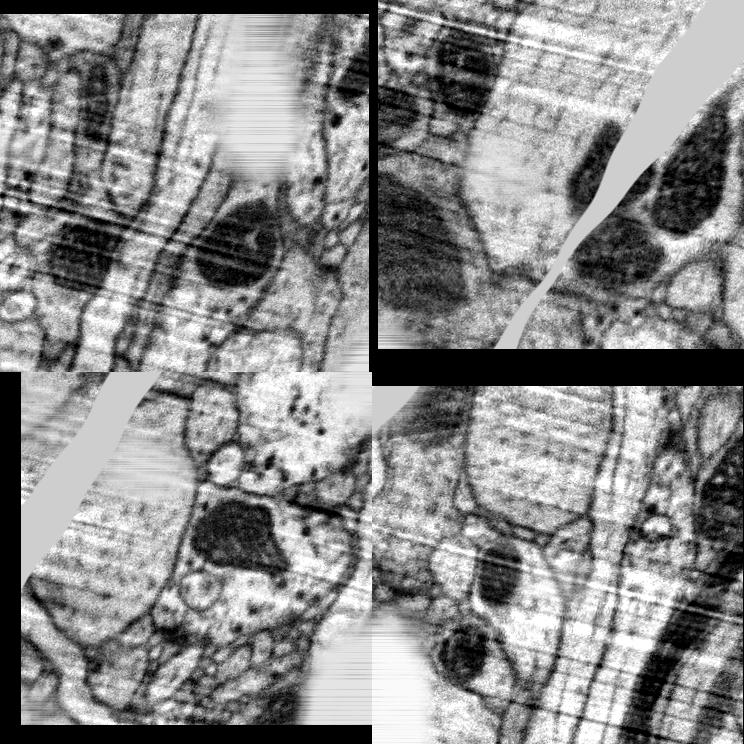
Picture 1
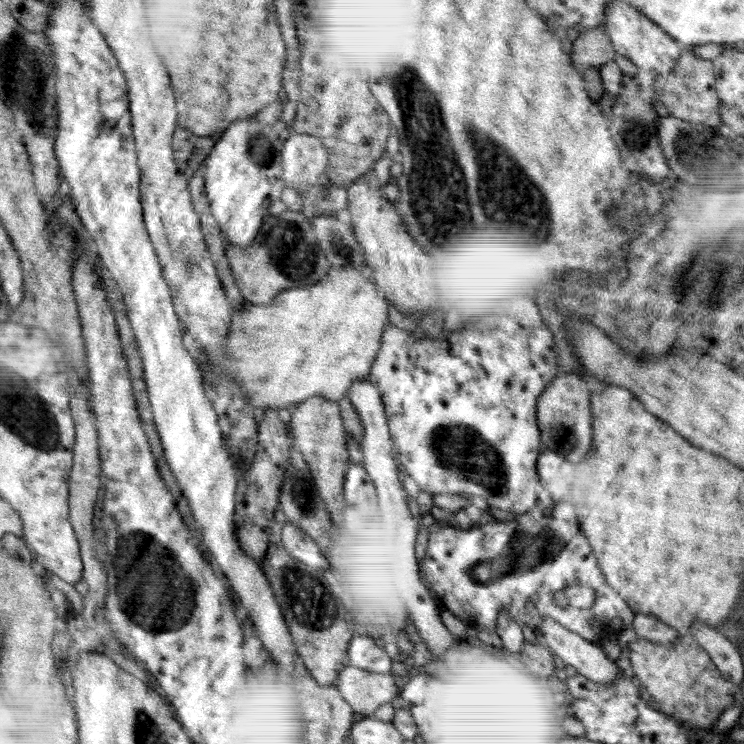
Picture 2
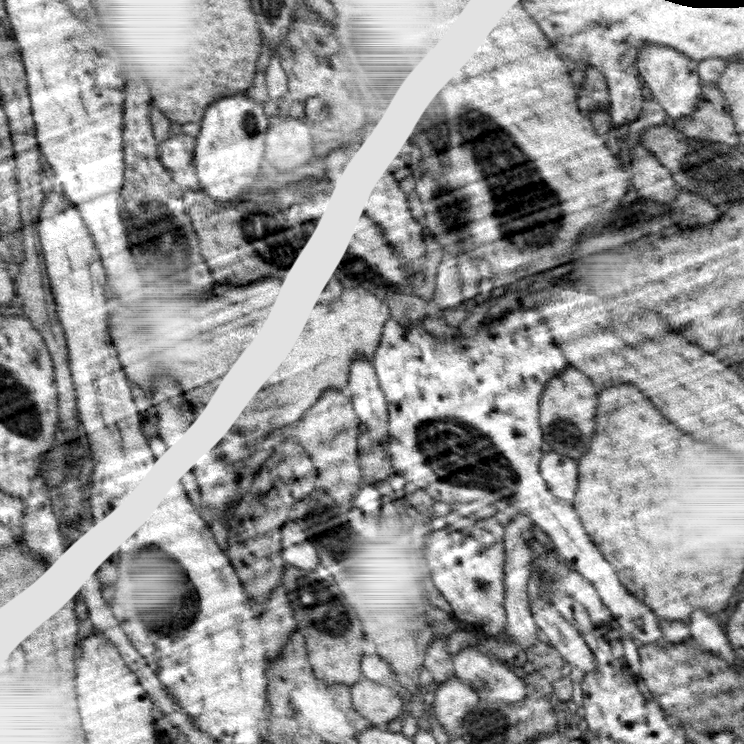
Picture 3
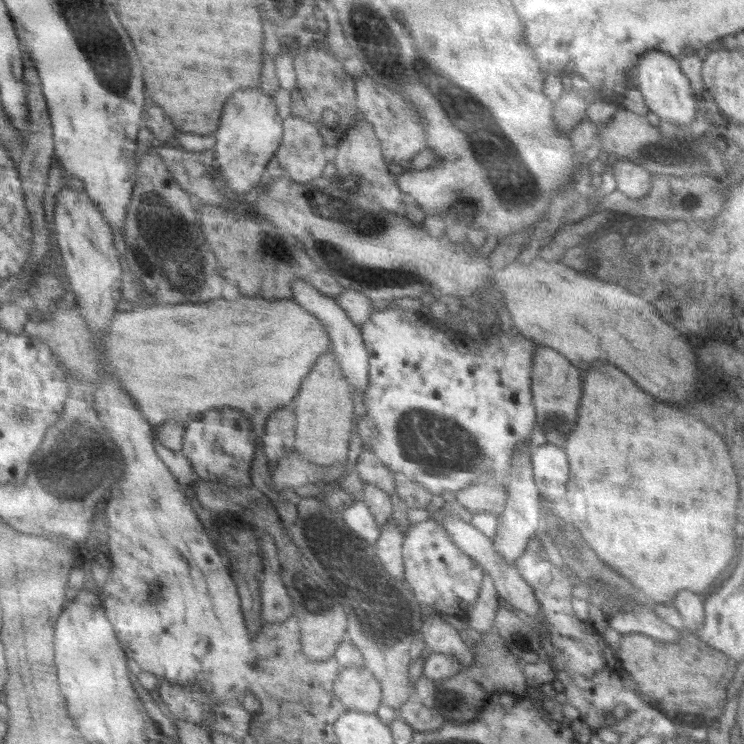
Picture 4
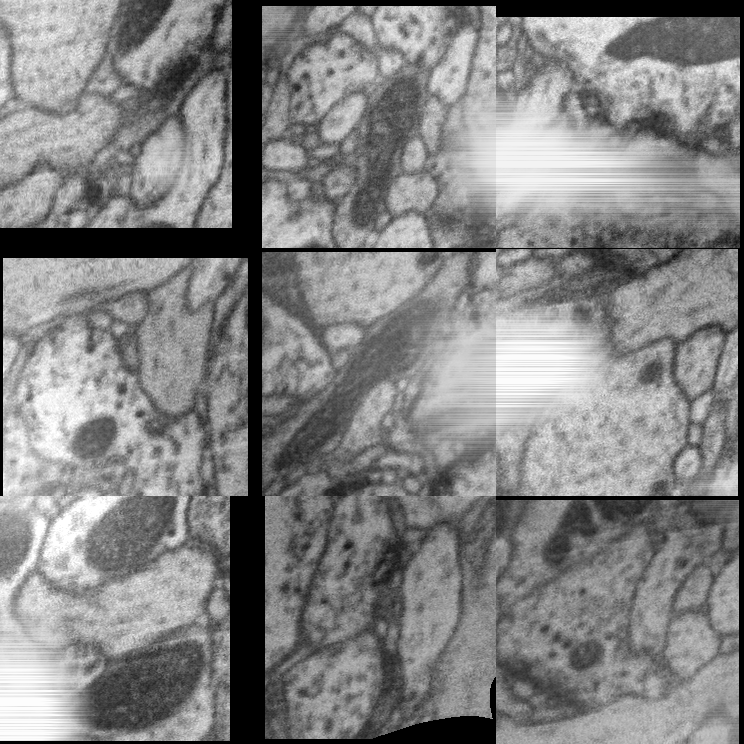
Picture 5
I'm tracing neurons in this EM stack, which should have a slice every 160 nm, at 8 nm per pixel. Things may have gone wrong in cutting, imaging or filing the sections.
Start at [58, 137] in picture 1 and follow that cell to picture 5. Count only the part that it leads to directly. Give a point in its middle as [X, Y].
[174, 341]

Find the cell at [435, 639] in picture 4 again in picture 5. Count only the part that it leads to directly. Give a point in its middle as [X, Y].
[339, 122]

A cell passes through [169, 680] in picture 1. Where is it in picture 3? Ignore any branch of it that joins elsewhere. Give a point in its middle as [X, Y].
[576, 652]

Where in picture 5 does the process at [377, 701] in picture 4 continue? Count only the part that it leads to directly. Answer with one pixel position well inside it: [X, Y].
[414, 192]

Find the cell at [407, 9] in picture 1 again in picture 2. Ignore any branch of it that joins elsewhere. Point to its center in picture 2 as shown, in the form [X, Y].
[689, 91]

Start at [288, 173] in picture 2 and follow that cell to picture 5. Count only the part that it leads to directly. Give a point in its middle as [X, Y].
[689, 642]

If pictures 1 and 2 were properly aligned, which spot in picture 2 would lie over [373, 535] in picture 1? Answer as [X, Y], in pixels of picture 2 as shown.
[381, 140]

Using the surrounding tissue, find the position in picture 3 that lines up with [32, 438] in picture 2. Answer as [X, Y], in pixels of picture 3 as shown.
[20, 429]

